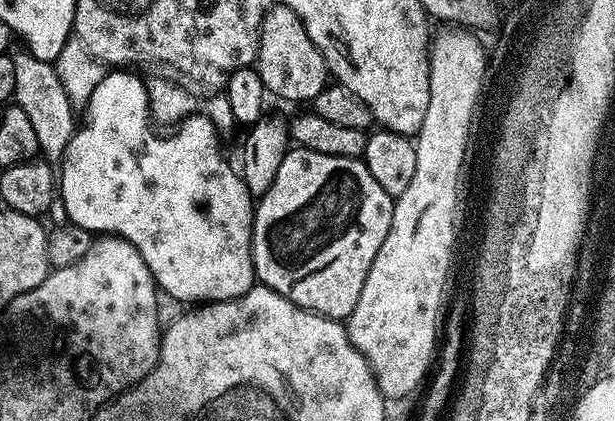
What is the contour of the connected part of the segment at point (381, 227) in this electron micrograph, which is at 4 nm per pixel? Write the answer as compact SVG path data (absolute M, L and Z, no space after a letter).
M303 148L289 149L284 155L281 166L278 167L278 176L274 176L274 184L270 184L268 191L259 197L252 216L252 263L256 269L259 285L269 286L271 290L285 295L304 310L325 314L333 320L347 320L358 304L358 296L362 296L363 284L366 282L371 265L374 264L378 250L382 247L382 242L386 240L387 234L391 232L393 203L393 195L388 194L386 188L382 188L382 184L378 184L378 180L370 176L370 168L366 168L366 164L360 158L330 156Z

